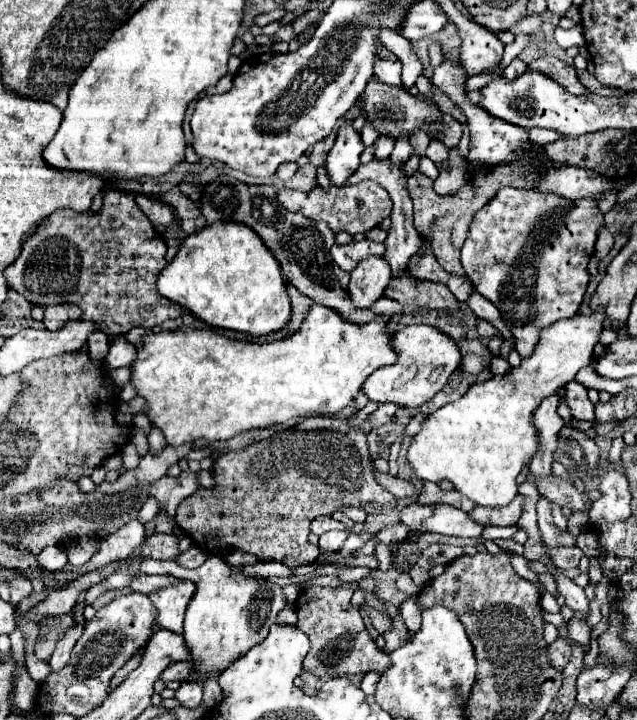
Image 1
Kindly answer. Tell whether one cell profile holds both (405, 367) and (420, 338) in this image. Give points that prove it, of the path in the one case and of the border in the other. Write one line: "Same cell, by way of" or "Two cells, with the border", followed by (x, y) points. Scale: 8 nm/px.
Same cell, by way of (408, 351)

